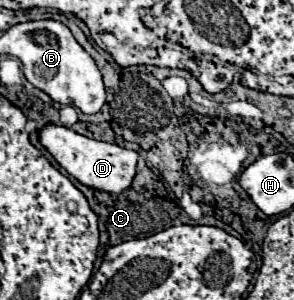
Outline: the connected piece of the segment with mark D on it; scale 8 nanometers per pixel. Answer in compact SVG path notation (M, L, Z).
M45 123L39 129L39 141L41 145L53 155L53 159L69 173L73 175L79 183L85 187L105 191L109 195L119 195L125 189L131 187L131 181L135 177L135 165L137 165L137 153L129 151L125 147L119 147L115 143L103 143L89 139L85 135L75 133L69 127L55 125L55 123Z

